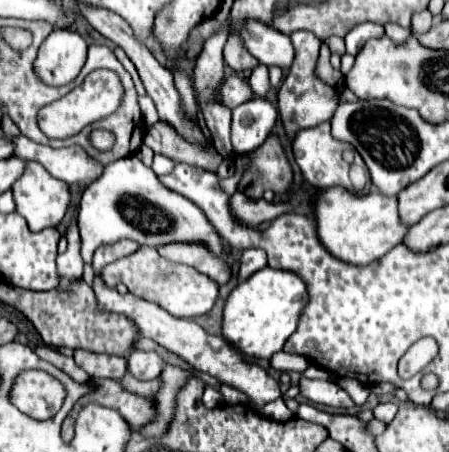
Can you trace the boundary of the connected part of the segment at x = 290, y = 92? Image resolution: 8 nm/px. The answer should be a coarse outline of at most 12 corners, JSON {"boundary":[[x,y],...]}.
{"boundary":[[291,33],[277,105],[289,139],[329,121],[337,91],[315,77],[321,41]]}

